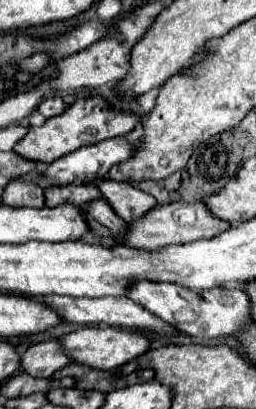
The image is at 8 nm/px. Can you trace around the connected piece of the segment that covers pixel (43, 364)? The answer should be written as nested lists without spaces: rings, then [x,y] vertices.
[[[55,338],[49,342],[29,346],[27,352],[23,354],[21,366],[29,376],[49,378],[49,376],[53,376],[53,372],[65,368],[69,362],[71,362],[71,358],[65,354],[63,346]]]

